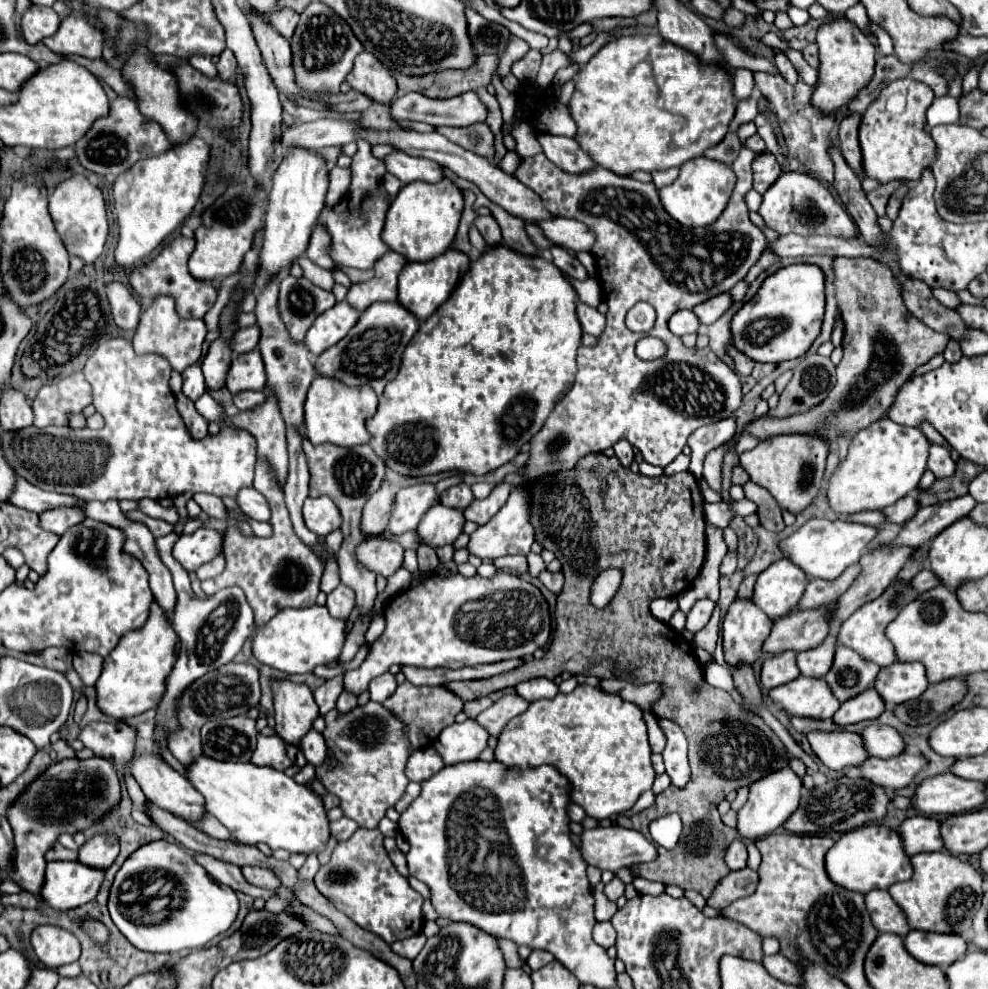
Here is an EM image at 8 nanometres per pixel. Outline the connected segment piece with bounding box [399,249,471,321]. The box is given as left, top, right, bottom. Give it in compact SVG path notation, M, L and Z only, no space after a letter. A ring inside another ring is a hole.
M447 249L443 255L423 261L423 263L407 263L405 271L401 271L399 279L399 303L409 309L417 319L425 321L431 317L441 303L445 303L455 289L455 285L461 279L461 271L469 269L469 255L457 251L457 249Z

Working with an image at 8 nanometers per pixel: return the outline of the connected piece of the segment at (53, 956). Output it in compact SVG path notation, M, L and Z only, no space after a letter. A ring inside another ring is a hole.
M39 925L31 933L31 947L37 959L47 969L57 969L61 965L79 959L81 945L73 933L55 925Z

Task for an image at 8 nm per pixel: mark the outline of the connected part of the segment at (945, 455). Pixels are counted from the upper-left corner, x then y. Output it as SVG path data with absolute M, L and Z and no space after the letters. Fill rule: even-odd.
M931 441L927 467L935 473L935 477L949 477L955 471L955 461L949 455L949 449Z

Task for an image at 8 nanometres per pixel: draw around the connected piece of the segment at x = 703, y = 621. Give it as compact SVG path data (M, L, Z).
M708 598L697 601L690 612L687 614L686 625L689 631L697 633L699 629L703 629L709 621L714 610L715 603Z

